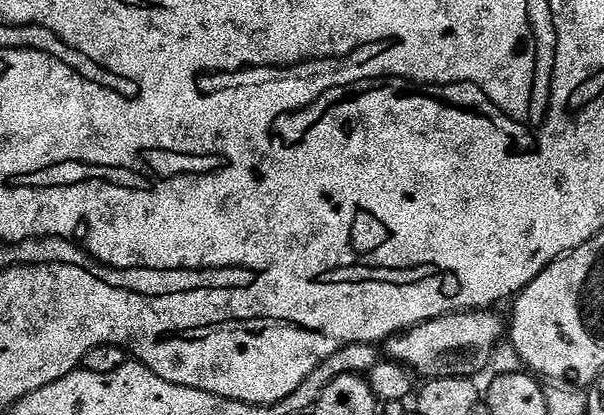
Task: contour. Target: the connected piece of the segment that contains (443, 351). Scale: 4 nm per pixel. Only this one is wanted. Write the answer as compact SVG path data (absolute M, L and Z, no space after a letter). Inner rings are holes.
M466 311L449 313L434 321L424 321L403 333L397 333L384 342L383 349L388 360L413 370L421 379L434 377L476 378L476 373L489 369L491 355L502 344L506 322L501 322L493 311ZM389 352L389 353L388 353Z

